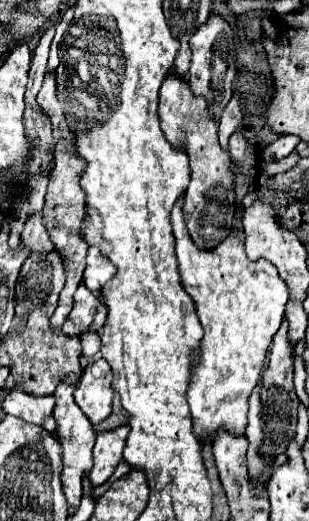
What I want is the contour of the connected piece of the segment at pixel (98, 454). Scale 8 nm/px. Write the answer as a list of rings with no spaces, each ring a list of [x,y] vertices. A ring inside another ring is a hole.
[[[119,426],[109,432],[99,432],[93,448],[93,468],[89,472],[91,486],[101,486],[111,478],[123,456],[123,446],[129,434],[129,426]]]

